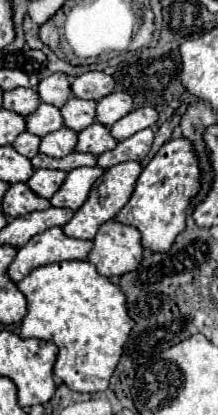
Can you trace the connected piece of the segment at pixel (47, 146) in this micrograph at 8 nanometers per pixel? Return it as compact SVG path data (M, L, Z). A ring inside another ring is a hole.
M61 128L57 132L51 132L47 136L41 138L41 152L53 158L63 158L67 154L71 154L77 146L77 132L71 128Z

